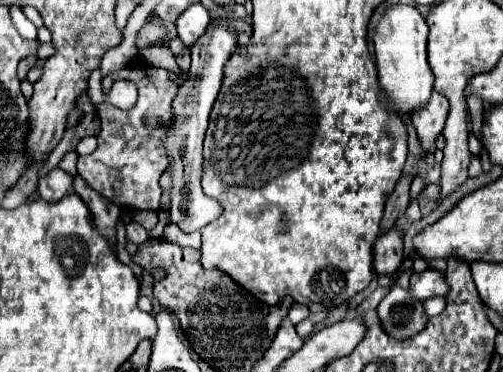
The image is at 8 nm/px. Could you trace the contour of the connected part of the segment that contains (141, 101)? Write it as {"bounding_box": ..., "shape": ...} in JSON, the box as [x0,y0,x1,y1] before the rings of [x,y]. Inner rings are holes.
{"bounding_box":[77,66,177,210],"shape":[[[127,66],[103,78],[103,92],[109,92],[115,80],[131,80],[133,84],[137,84],[137,104],[127,112],[107,102],[97,108],[101,120],[97,148],[87,156],[79,156],[77,172],[91,188],[95,188],[99,194],[119,206],[129,206],[133,210],[157,210],[161,200],[159,176],[169,166],[167,152],[163,148],[163,136],[171,126],[171,102],[177,92],[177,82],[171,80],[169,72],[159,68]]]}

